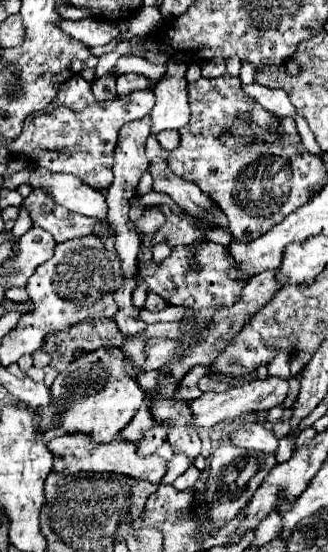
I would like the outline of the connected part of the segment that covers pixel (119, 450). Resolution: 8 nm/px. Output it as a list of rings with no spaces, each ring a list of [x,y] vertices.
[[[74,432],[74,434],[64,434],[54,438],[48,448],[54,454],[54,470],[64,472],[64,474],[78,474],[78,472],[116,472],[116,474],[126,474],[138,480],[146,480],[152,484],[160,484],[162,478],[166,476],[168,464],[164,458],[158,454],[150,454],[150,458],[142,458],[138,454],[138,446],[134,442],[122,442],[118,438],[110,442],[94,442],[90,434]]]

